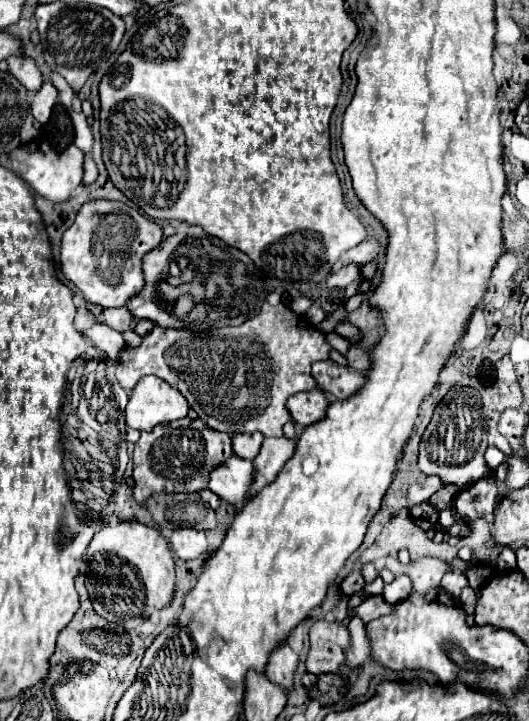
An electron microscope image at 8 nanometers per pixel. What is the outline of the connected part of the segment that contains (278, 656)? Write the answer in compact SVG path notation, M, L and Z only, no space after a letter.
M281 642L269 654L269 660L267 660L267 666L265 666L265 676L269 680L273 680L275 684L279 684L281 688L291 690L293 688L293 674L295 674L297 662L299 662L297 654L289 648L287 642Z

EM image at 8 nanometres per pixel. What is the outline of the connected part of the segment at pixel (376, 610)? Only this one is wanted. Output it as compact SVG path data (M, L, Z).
M367 596L359 606L349 606L347 608L347 614L353 618L353 616L359 616L363 622L369 622L369 620L375 620L379 616L385 616L393 610L393 606L385 604L381 600L381 596Z

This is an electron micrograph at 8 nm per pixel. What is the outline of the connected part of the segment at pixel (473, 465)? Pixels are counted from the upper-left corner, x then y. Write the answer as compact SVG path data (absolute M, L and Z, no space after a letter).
M453 386L435 408L421 438L419 470L427 476L439 476L443 484L455 484L461 490L469 488L491 474L483 458L487 446L487 422L481 412L481 394L469 386Z

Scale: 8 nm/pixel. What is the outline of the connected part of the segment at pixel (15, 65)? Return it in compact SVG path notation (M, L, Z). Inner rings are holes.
M11 56L7 60L9 64L9 72L29 90L29 92L37 92L43 84L43 74L39 70L39 66L35 64L33 58L29 56Z

